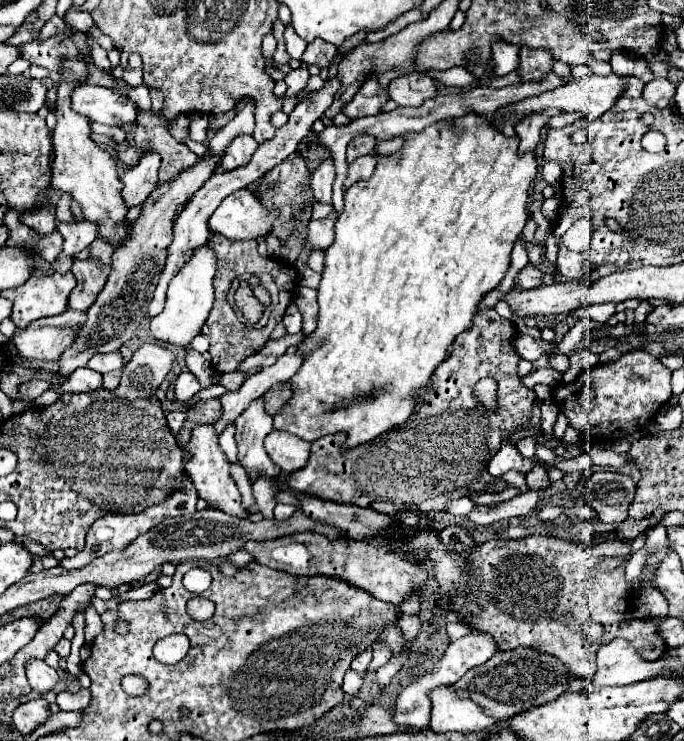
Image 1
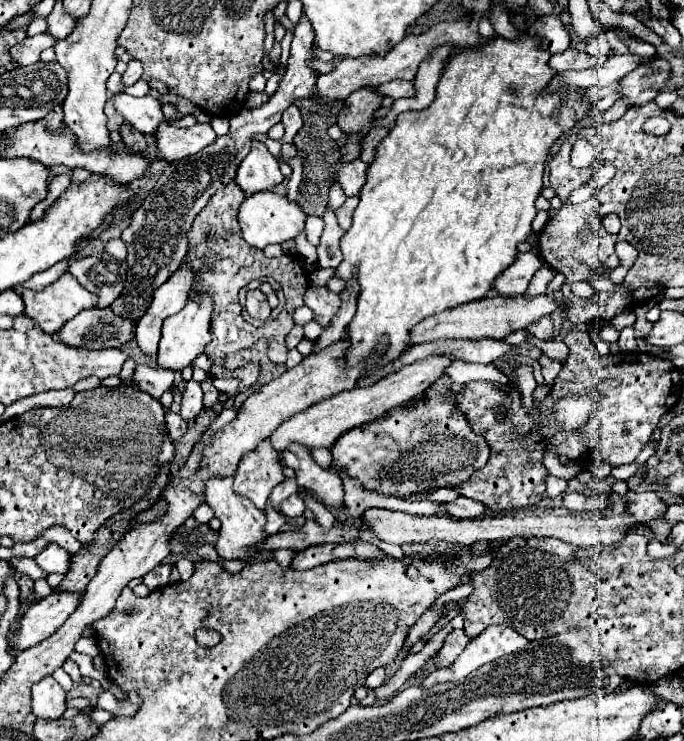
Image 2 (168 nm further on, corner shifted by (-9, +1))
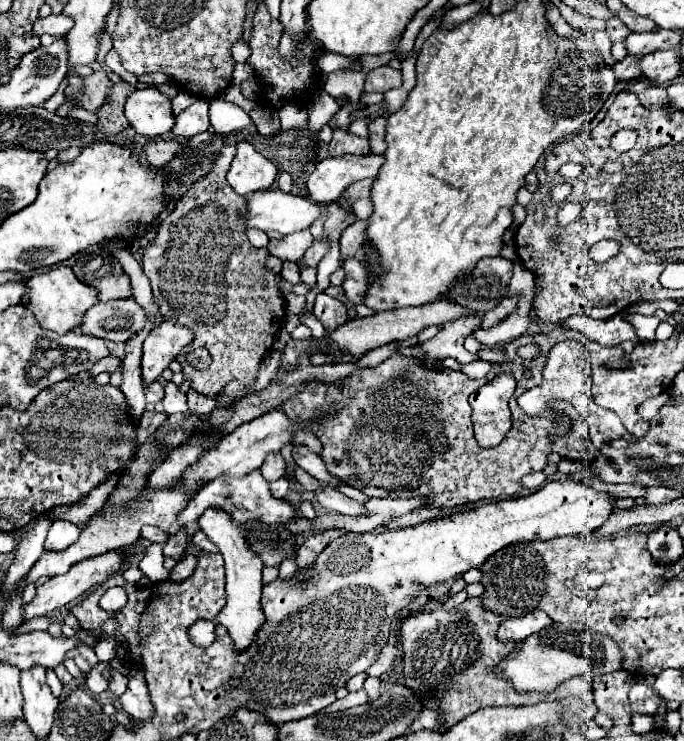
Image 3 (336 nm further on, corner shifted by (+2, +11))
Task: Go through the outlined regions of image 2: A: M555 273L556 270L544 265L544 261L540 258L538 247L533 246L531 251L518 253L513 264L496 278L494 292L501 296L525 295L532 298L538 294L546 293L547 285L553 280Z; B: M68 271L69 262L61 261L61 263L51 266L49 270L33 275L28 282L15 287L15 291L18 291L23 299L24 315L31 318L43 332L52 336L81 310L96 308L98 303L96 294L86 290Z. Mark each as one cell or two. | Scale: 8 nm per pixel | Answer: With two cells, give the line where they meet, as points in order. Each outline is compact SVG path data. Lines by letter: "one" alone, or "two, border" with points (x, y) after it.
A: two, border (543, 264), (530, 279), (525, 294)
B: two, border (67, 271), (43, 288), (36, 290), (25, 287), (19, 292)

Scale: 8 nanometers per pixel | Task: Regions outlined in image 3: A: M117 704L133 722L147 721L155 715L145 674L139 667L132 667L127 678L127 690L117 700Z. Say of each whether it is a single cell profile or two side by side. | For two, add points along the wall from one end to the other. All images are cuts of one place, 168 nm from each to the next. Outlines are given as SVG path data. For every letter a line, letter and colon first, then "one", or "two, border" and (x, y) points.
A: one

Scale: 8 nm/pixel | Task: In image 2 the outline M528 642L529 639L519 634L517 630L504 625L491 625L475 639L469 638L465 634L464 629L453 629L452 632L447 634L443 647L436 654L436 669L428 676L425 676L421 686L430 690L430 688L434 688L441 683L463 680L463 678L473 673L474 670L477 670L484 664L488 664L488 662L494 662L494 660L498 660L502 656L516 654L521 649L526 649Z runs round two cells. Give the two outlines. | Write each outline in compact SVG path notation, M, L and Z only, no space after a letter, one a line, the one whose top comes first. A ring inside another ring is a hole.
M491 625L477 638L472 639L451 665L436 667L428 676L425 676L421 686L430 690L441 683L463 680L488 662L494 662L502 656L516 654L521 649L526 649L528 642L528 638L509 626Z
M453 629L445 637L443 647L439 649L435 657L436 667L446 667L452 664L458 656L461 655L465 647L472 642L472 638L469 638L465 634L464 629Z

